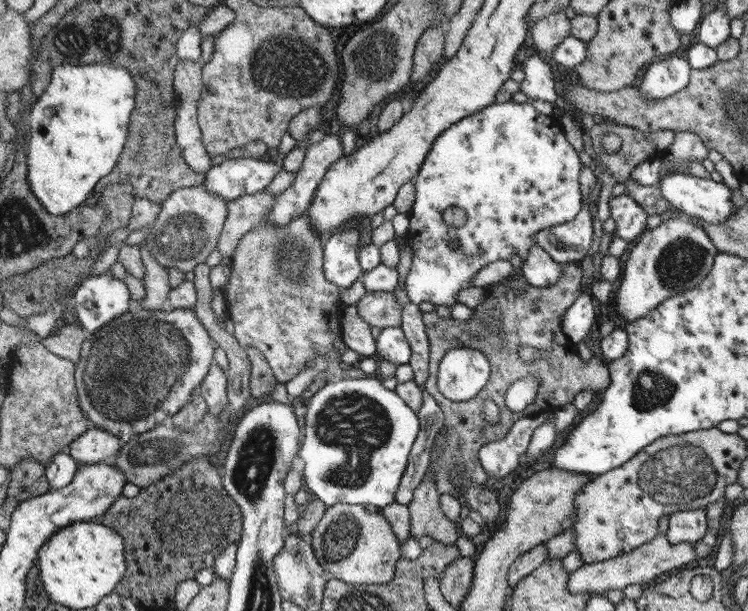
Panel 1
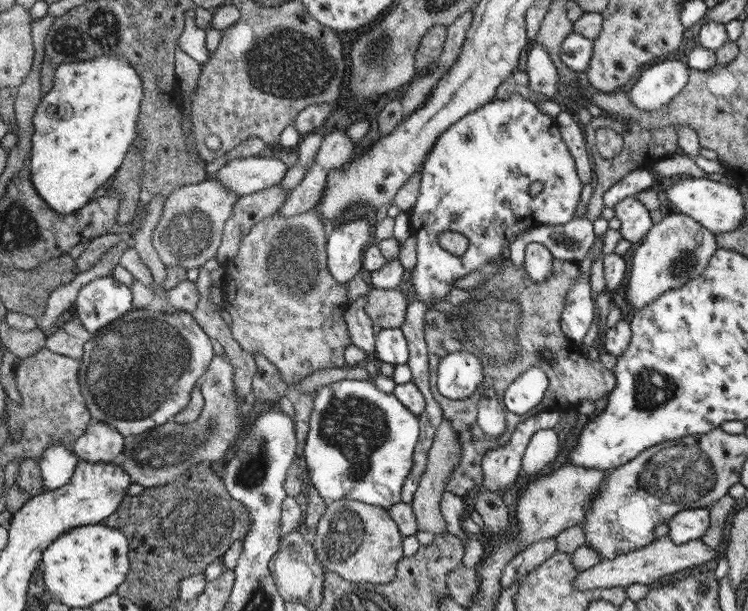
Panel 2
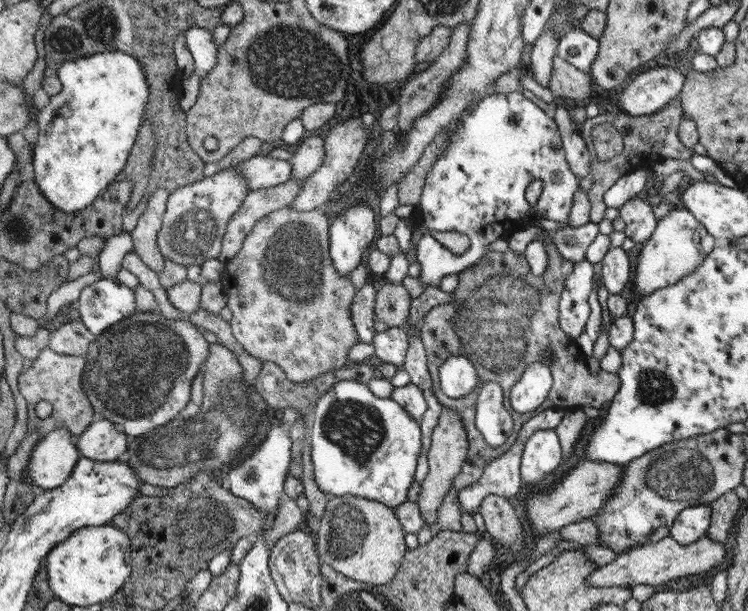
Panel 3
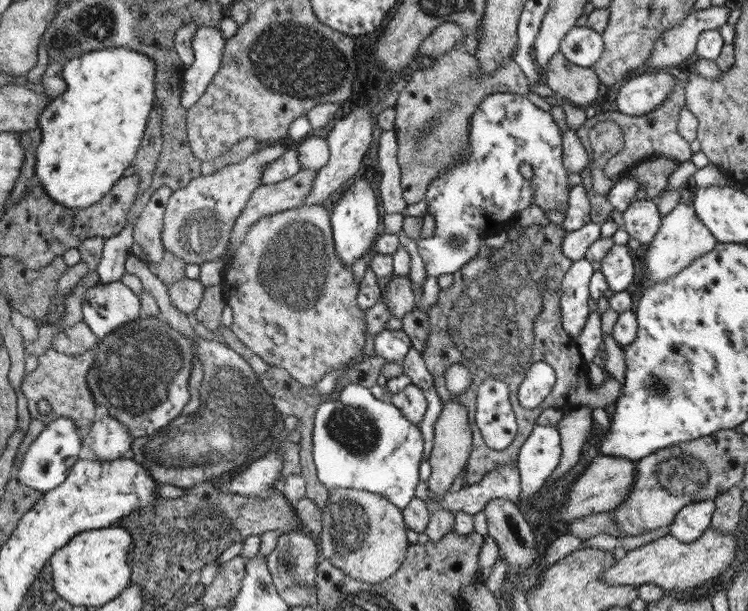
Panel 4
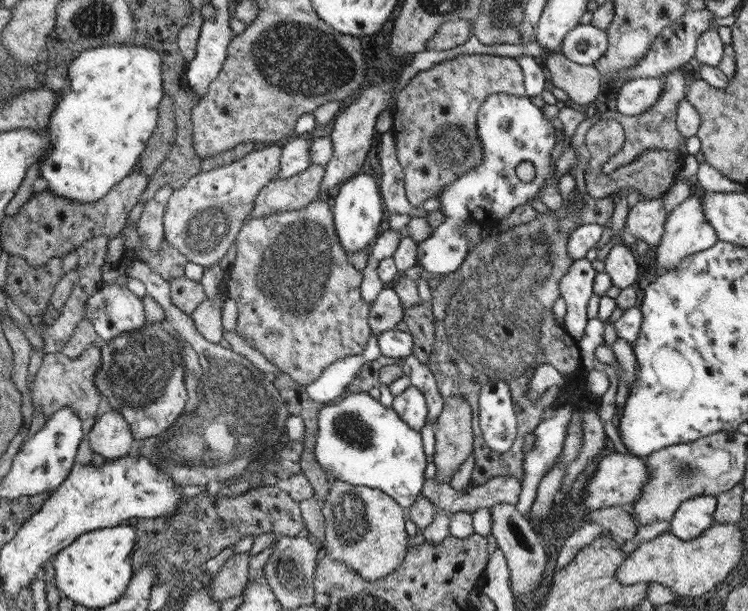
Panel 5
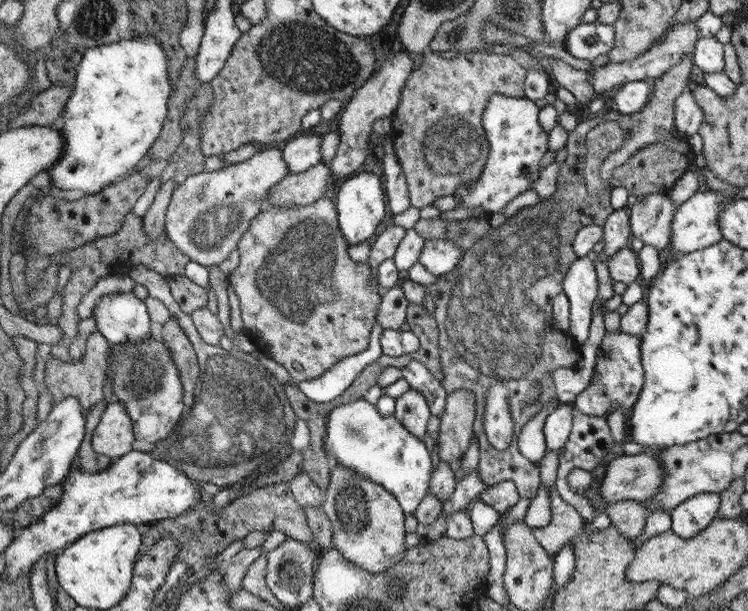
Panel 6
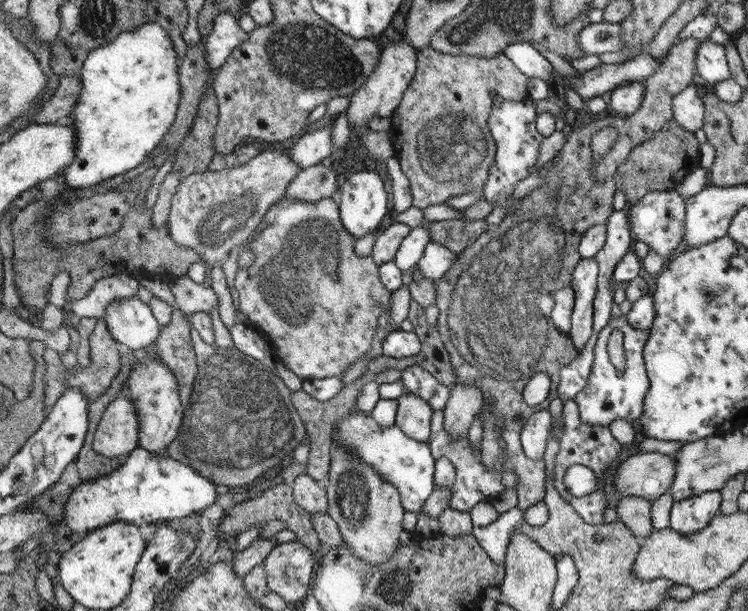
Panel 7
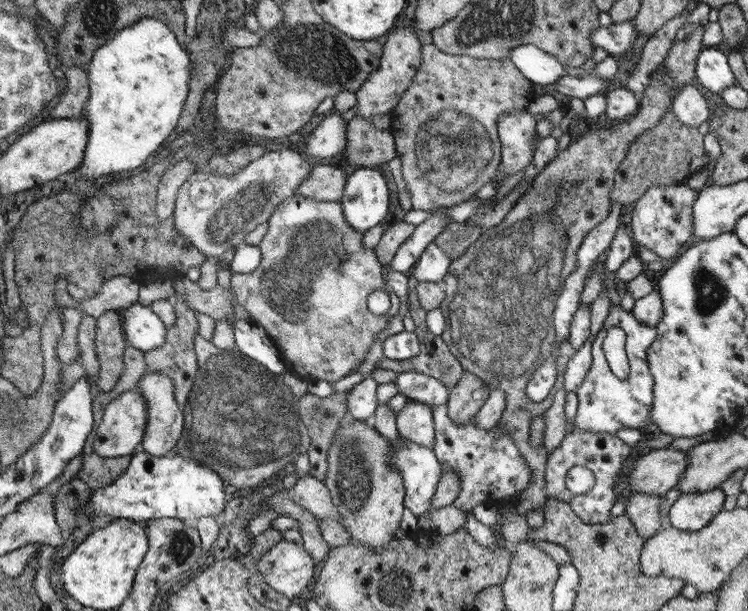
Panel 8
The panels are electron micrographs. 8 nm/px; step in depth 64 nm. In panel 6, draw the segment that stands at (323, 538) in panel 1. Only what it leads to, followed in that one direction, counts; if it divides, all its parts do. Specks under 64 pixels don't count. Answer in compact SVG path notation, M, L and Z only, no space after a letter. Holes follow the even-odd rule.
M335 462L331 464L331 480L327 484L327 490L323 492L323 498L325 498L323 512L329 516L331 526L333 526L333 546L339 554L345 554L347 560L351 560L353 564L369 572L385 572L387 568L395 566L405 556L405 548L403 548L403 536L405 536L403 514L405 512L393 492L363 478L353 468L345 468Z

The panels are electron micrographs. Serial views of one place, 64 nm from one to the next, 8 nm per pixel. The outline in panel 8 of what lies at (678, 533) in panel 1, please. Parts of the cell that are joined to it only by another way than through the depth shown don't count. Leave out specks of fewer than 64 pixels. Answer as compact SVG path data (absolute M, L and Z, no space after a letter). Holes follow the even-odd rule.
M721 488L705 490L705 492L683 492L669 508L669 522L671 528L679 528L681 532L699 532L701 528L707 528L707 524L723 510L727 496Z

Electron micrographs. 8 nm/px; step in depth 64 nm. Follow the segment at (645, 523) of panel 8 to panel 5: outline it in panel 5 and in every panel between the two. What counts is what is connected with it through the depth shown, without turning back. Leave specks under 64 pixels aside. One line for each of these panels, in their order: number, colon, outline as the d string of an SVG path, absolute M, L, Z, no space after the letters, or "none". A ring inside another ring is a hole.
5: M617 504L617 506L607 506L601 510L595 510L587 516L583 516L589 522L599 522L603 532L611 532L613 538L619 538L621 542L631 540L637 534L639 520L629 504Z
6: M619 500L607 506L611 526L615 526L623 538L635 540L645 532L647 504L639 500Z
7: M627 496L617 502L617 520L623 520L635 538L641 542L655 532L651 526L653 500L643 496Z

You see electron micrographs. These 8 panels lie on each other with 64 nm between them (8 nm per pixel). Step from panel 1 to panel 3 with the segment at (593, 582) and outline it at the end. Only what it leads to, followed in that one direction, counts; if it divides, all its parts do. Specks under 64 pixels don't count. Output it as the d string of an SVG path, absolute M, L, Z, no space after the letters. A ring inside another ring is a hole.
M667 536L659 542L651 542L645 546L621 552L621 556L617 560L597 568L595 574L591 574L587 578L587 582L591 586L601 586L601 588L633 588L635 584L649 584L655 588L665 586L665 590L667 590L675 582L705 576L709 570L713 570L725 562L725 554L727 554L725 542L713 542L707 536L703 536L703 540L695 540L695 544L687 544L687 546L681 546L671 536Z

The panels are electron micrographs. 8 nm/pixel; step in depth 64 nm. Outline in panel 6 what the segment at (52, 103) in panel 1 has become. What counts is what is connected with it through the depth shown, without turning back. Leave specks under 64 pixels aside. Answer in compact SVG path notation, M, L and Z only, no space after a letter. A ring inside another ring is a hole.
M153 32L135 38L123 38L109 46L89 48L87 52L83 52L83 62L77 66L73 88L75 90L71 94L71 100L65 104L63 110L61 132L65 136L65 154L59 164L49 170L49 176L59 190L81 190L93 196L95 190L107 188L109 182L117 182L119 178L139 168L141 162L145 162L151 146L163 132L173 94L165 50L159 44L157 36L153 36Z

